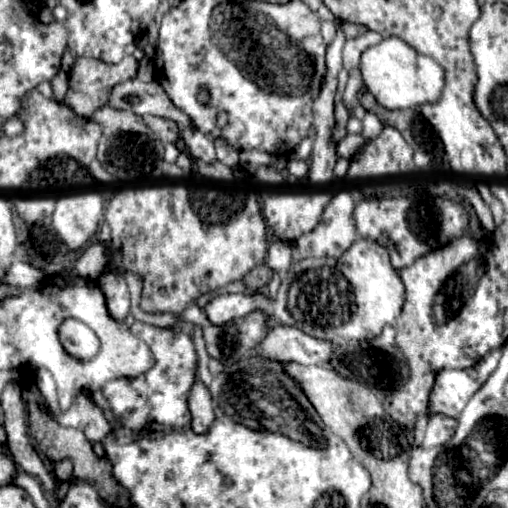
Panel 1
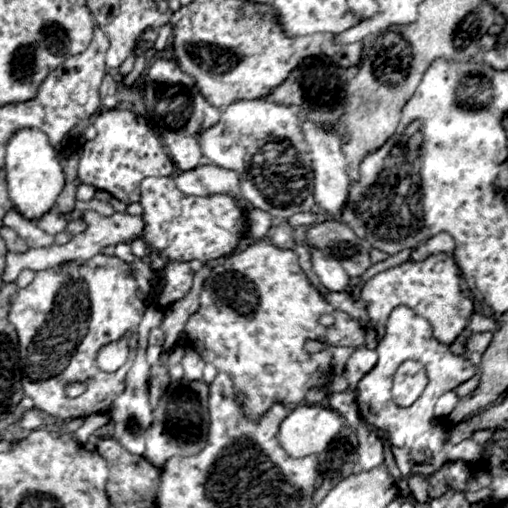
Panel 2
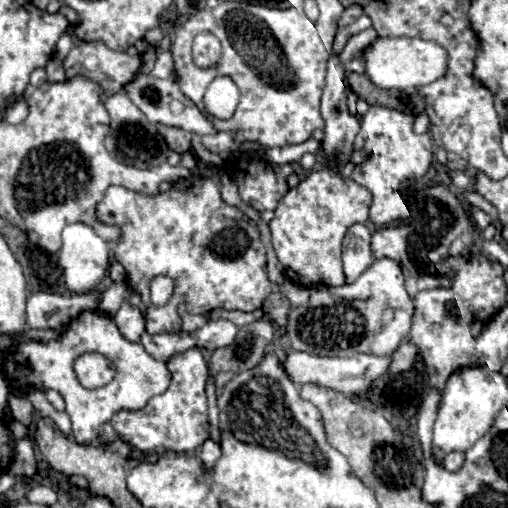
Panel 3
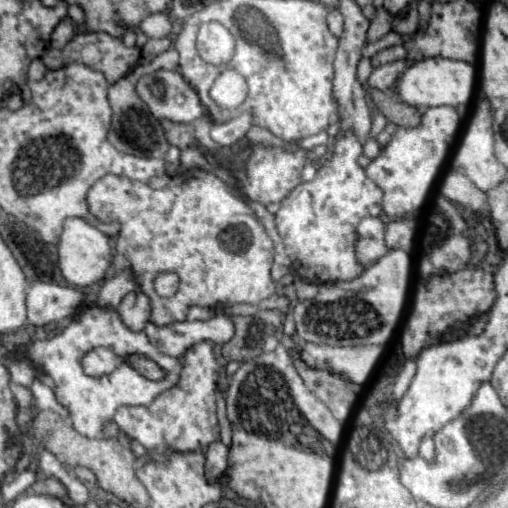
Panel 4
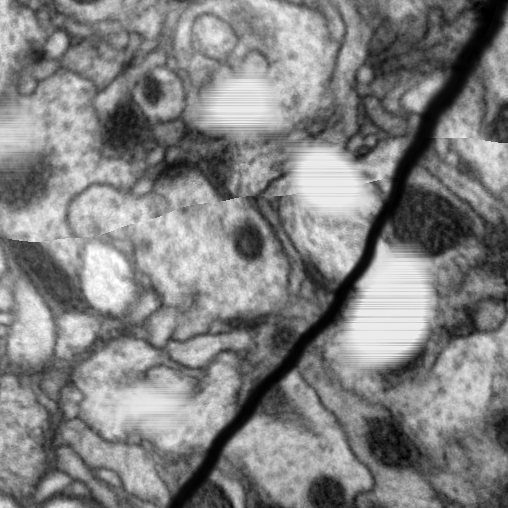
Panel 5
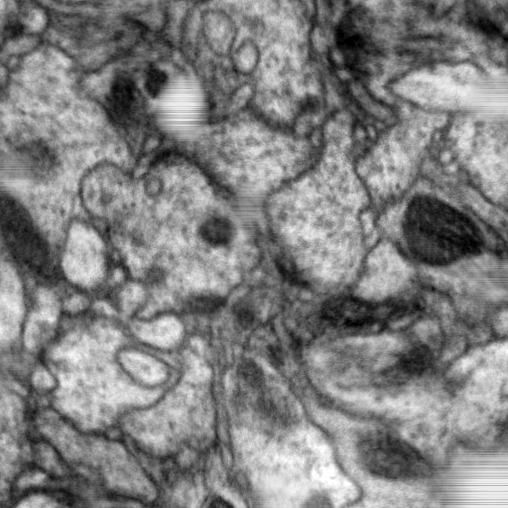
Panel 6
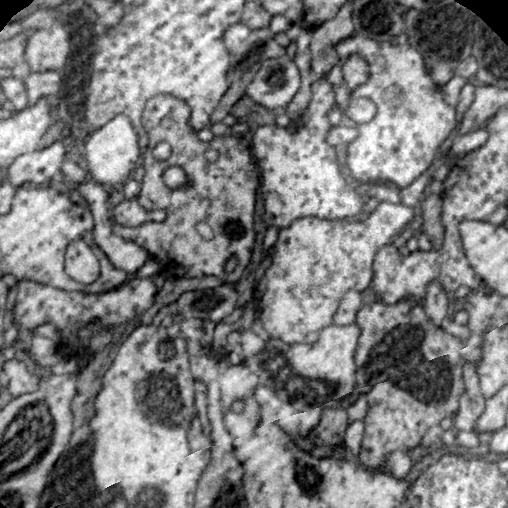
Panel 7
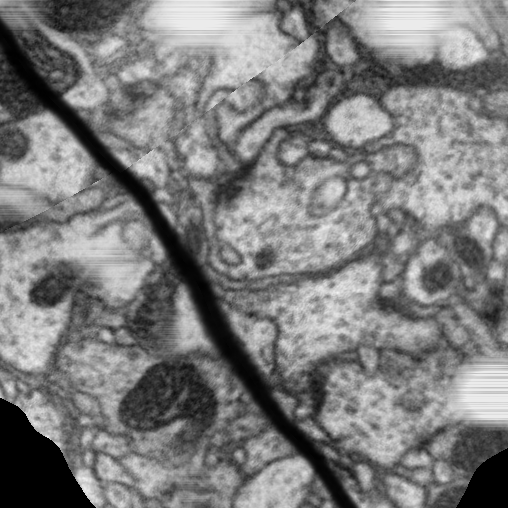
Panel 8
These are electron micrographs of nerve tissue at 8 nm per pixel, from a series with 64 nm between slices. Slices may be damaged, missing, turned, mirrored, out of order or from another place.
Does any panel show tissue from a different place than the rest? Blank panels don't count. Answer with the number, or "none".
none

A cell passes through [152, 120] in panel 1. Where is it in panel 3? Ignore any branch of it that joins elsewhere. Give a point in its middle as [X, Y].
[177, 140]

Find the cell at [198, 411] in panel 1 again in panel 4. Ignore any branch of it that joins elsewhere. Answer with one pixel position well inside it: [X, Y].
[217, 457]

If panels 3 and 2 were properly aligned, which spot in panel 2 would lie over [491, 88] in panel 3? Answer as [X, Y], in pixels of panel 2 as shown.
[35, 75]

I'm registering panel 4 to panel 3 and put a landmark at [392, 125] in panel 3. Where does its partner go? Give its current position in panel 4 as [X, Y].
[419, 144]

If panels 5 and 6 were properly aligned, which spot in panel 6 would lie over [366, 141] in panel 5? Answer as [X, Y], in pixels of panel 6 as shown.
[367, 132]

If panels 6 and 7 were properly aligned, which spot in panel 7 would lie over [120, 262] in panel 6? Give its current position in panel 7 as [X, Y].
[138, 180]

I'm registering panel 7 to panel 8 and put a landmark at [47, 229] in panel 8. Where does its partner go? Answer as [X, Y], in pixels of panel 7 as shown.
[248, 485]

